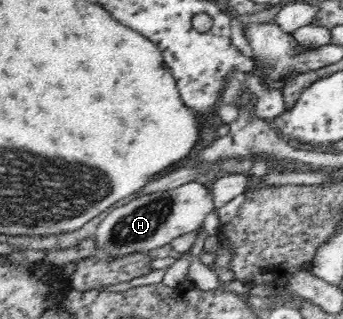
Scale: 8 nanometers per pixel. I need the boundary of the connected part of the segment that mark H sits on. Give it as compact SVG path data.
M196 180L163 191L141 196L135 194L116 208L108 210L107 216L101 220L94 234L98 246L94 256L115 258L131 252L148 252L153 248L161 248L169 245L178 236L199 228L207 215L216 211L210 187Z

